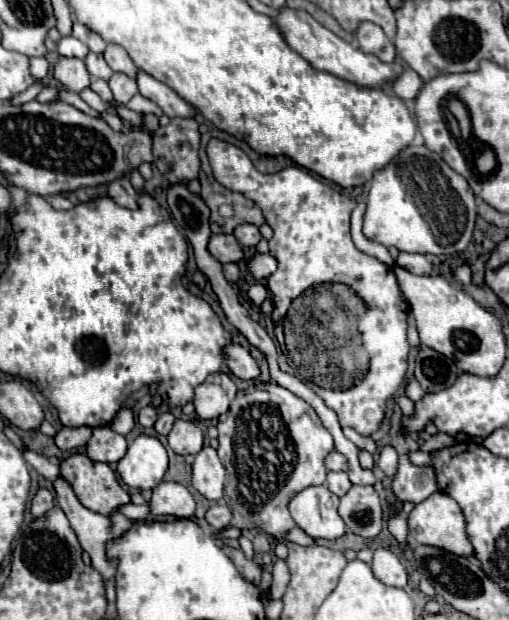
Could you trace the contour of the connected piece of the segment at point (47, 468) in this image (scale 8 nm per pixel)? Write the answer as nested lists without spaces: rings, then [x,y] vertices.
[[[23,447],[21,451],[23,451],[23,459],[27,461],[27,465],[31,465],[39,475],[47,477],[49,481],[53,481],[53,479],[57,477],[59,467],[57,467],[57,465],[53,465],[47,457],[43,457],[43,455],[39,455],[39,453],[31,451],[29,447]]]

